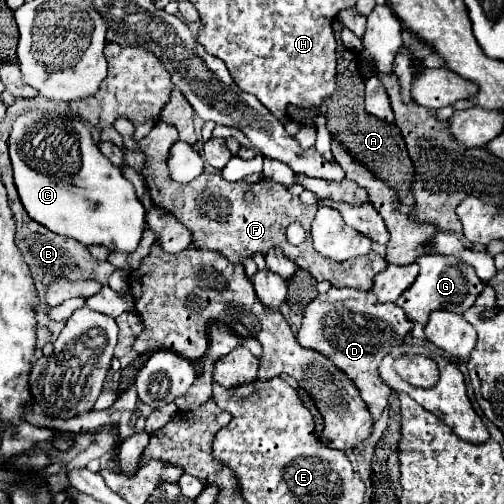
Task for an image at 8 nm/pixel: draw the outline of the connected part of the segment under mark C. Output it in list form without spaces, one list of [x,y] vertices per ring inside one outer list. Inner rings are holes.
[[[32,110],[16,118],[12,124],[12,132],[8,138],[10,160],[14,168],[14,182],[18,194],[22,196],[22,204],[32,216],[32,220],[40,222],[48,230],[74,238],[84,246],[106,246],[108,250],[134,252],[142,240],[146,230],[146,210],[138,200],[134,186],[124,178],[122,170],[114,166],[108,158],[102,156],[98,146],[92,142],[90,130],[82,118],[72,112],[44,112]],[[76,142],[80,150],[80,166],[76,168]]]

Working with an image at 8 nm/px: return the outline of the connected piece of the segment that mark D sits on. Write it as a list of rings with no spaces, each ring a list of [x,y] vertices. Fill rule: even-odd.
[[[330,288],[326,294],[318,294],[308,304],[298,332],[298,342],[304,348],[322,352],[348,378],[352,378],[374,420],[378,420],[388,402],[388,396],[392,394],[392,388],[380,380],[380,360],[390,354],[392,348],[400,346],[410,330],[412,322],[406,320],[406,314],[400,306],[380,304],[372,292],[354,288]]]

